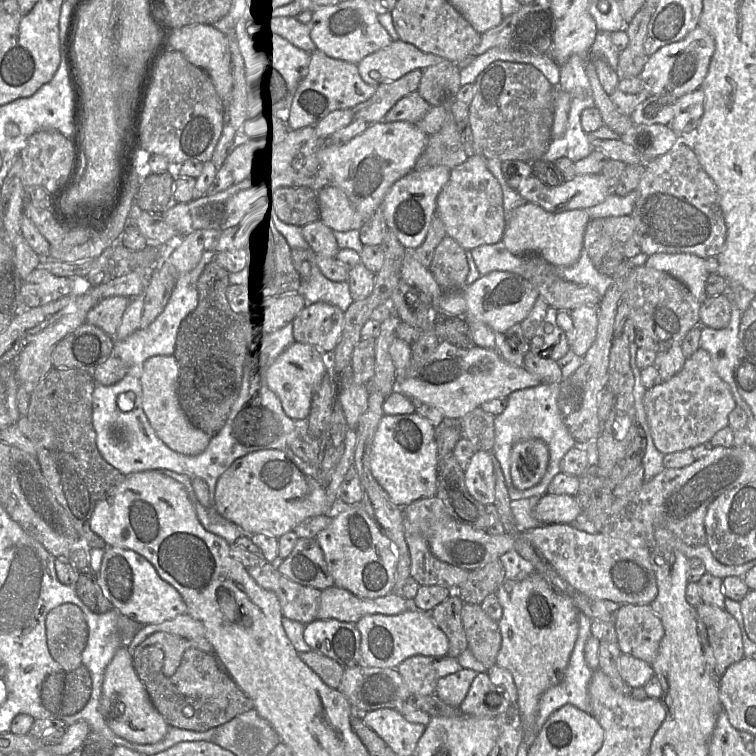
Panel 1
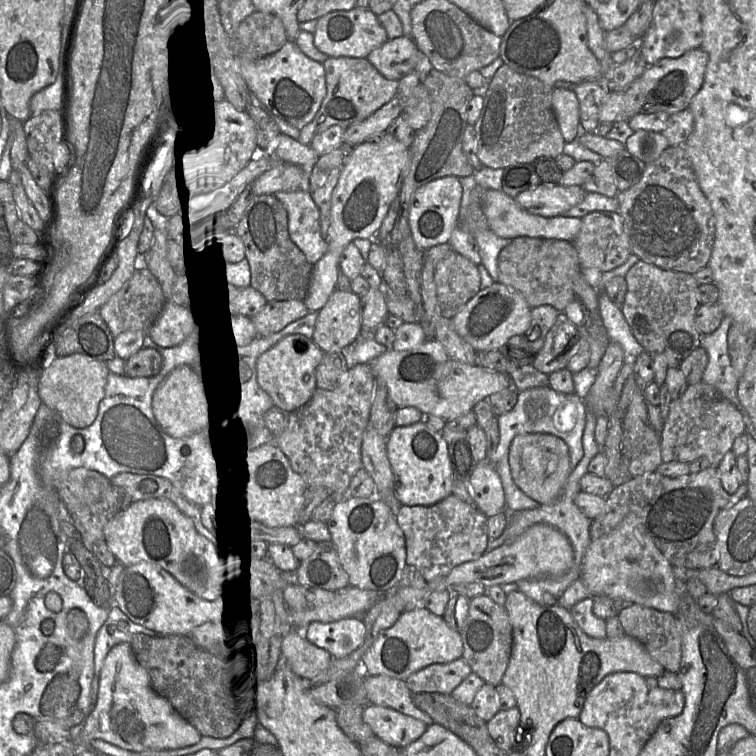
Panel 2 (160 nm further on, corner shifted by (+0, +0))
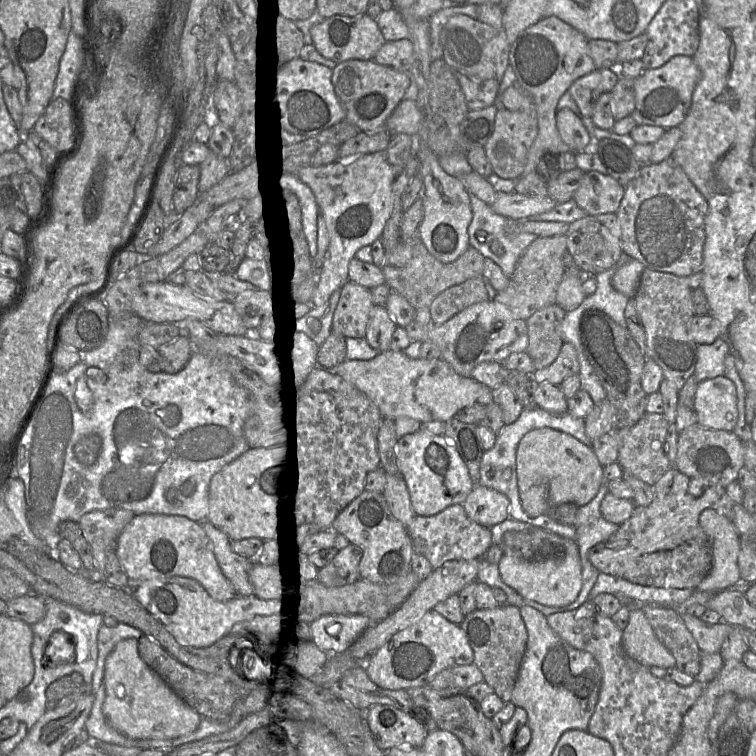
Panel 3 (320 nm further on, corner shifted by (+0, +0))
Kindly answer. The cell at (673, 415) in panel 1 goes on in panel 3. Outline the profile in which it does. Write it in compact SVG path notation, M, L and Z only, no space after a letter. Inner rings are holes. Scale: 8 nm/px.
M694 424L678 434L675 466L690 479L701 478L710 485L726 488L736 481L744 465L744 443L733 431L713 430Z

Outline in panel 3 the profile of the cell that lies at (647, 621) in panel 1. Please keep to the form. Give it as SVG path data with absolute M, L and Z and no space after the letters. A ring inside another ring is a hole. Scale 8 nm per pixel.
M643 604L642 612L657 638L674 656L675 667L696 677L701 669L702 651L681 615L668 606L657 604Z

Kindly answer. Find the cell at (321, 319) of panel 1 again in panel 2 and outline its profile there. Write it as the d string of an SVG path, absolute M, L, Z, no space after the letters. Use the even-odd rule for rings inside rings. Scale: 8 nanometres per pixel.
M336 289L318 311L312 341L324 352L342 352L362 334L360 296Z

